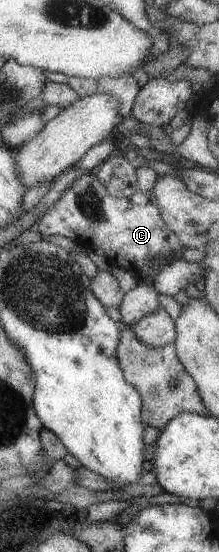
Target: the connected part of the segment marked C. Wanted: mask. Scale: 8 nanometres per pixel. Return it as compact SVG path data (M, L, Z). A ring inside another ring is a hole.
M81 172L75 177L66 191L41 215L38 230L42 236L62 235L62 237L68 237L76 244L82 245L85 249L100 249L110 264L130 270L139 281L146 282L152 281L155 273L165 264L161 261L161 264L150 266L150 259L169 255L170 261L173 251L185 248L177 238L178 236L161 218L160 208L157 206L157 199L152 191L142 193L137 189L130 197L117 198L105 190L94 172Z

